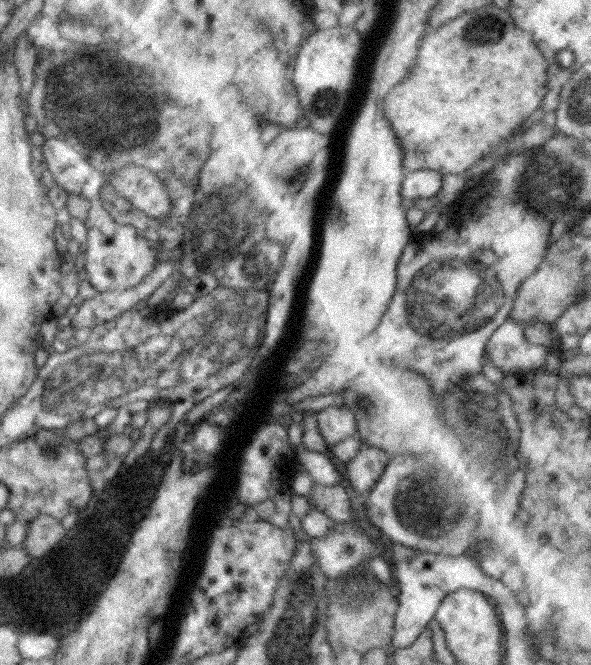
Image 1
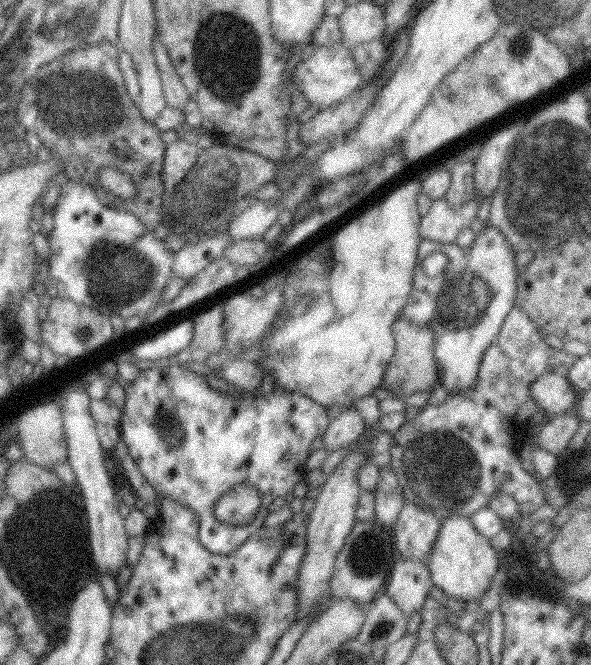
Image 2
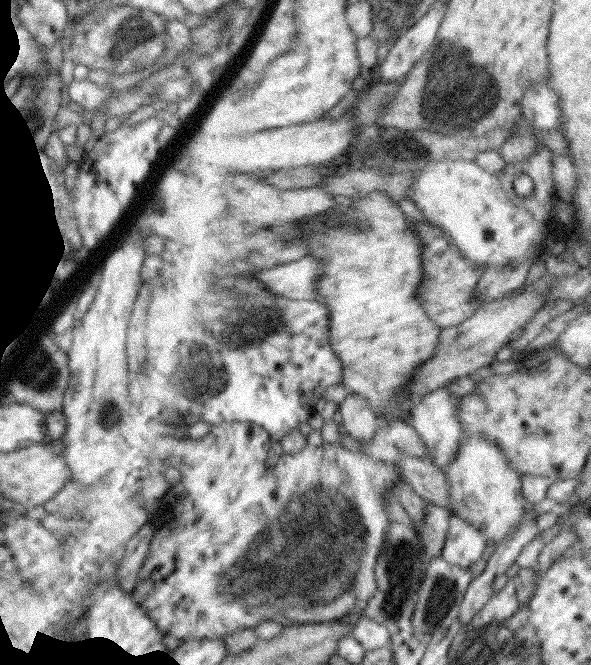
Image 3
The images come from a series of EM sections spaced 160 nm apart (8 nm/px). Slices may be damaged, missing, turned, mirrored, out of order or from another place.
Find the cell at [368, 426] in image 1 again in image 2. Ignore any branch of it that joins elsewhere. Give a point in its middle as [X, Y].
[414, 369]

